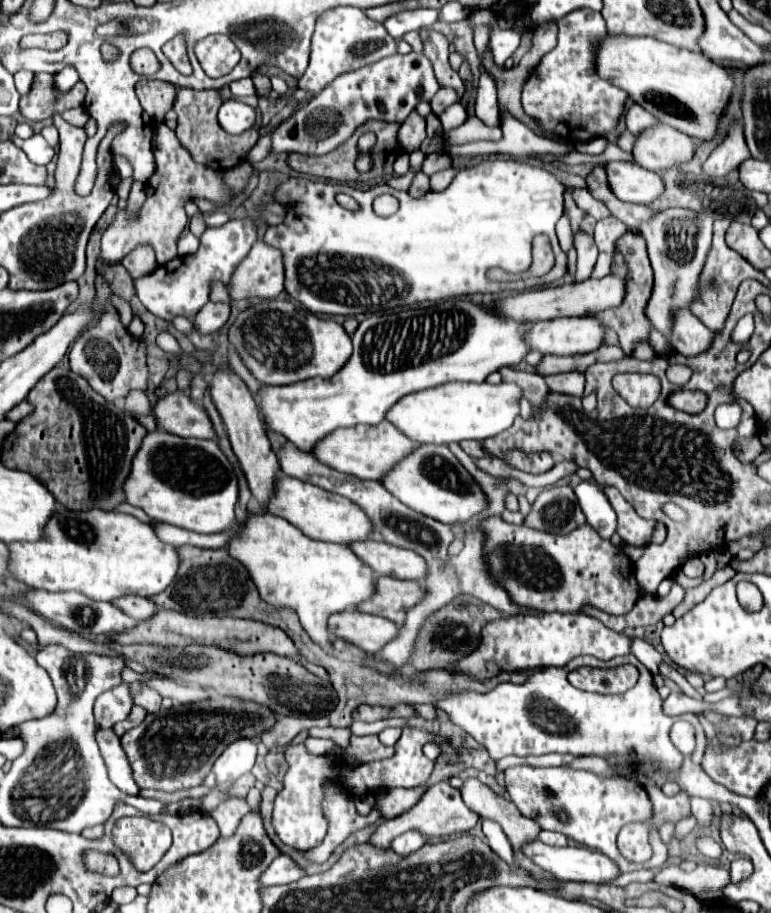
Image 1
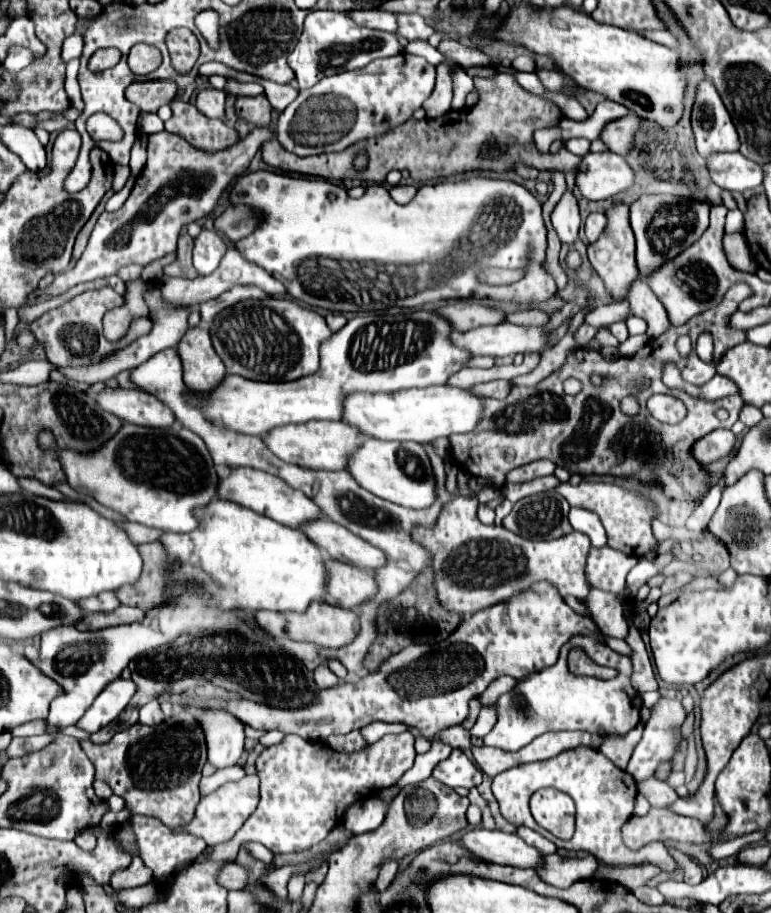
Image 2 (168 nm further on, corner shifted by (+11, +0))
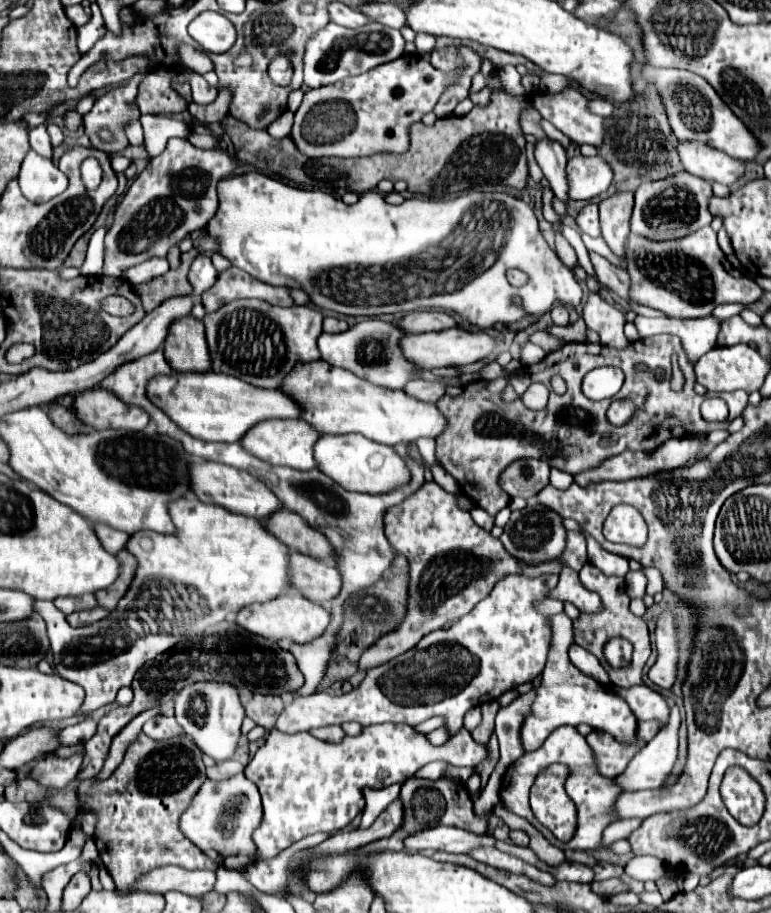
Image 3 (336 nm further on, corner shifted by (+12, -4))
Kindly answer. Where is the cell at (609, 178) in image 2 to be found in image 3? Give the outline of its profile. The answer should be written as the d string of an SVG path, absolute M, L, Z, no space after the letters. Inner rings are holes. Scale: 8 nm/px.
M574 156L568 160L566 178L570 200L592 200L612 184L612 168L600 156Z

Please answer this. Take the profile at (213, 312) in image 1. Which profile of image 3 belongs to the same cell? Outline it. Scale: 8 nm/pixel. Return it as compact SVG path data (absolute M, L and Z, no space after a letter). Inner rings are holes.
M230 268L224 270L216 284L202 294L202 304L206 312L214 312L220 306L236 300L236 298L260 298L270 304L278 304L284 308L294 306L294 300L290 296L290 288L286 286L270 286L266 282L260 282L256 278L250 278L250 274Z

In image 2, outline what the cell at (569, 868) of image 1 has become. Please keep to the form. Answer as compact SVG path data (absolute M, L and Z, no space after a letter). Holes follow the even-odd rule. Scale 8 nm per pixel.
M475 828L463 836L463 846L475 856L503 864L503 866L519 866L543 870L545 854L527 846L517 834L507 834L501 830L483 830Z

